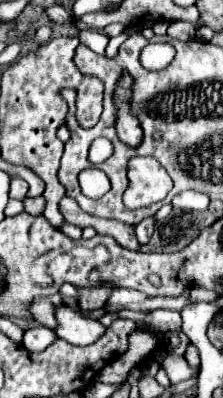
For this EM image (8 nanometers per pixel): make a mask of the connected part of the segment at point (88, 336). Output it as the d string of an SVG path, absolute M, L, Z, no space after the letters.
M66 306L56 310L56 320L58 320L56 334L62 340L66 340L70 344L78 344L78 346L86 346L86 344L96 342L106 330L106 326L102 326L100 322L82 318L80 314L76 314L74 310L70 310Z

